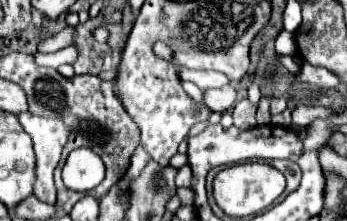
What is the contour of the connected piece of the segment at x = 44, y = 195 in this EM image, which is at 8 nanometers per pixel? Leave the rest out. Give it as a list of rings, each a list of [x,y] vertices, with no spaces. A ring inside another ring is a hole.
[[[24,111],[18,115],[24,131],[31,135],[36,154],[36,182],[34,195],[42,202],[56,203],[56,187],[52,173],[60,161],[60,153],[68,141],[68,127],[54,117],[40,117]]]

